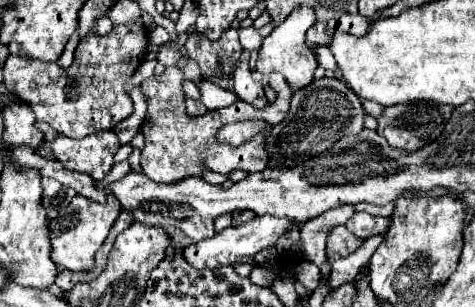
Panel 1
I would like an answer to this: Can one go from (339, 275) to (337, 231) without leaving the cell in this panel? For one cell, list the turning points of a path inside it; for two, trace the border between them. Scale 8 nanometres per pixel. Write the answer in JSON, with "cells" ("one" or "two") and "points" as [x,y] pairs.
{"cells":"two","points":[[332,262],[347,258],[352,252],[355,252],[362,246],[363,241]]}

